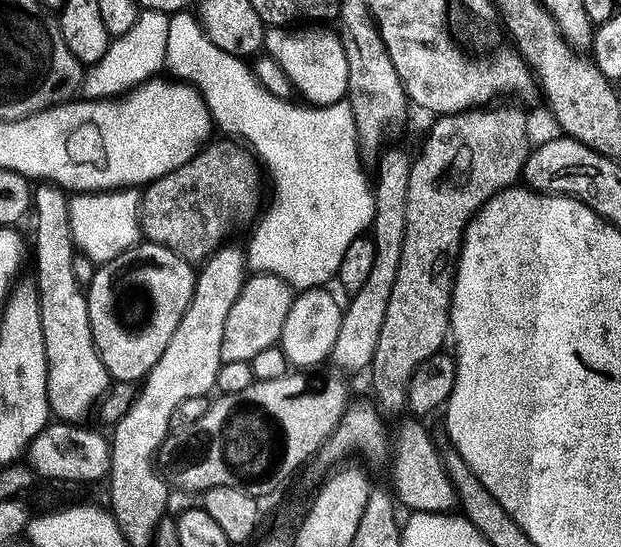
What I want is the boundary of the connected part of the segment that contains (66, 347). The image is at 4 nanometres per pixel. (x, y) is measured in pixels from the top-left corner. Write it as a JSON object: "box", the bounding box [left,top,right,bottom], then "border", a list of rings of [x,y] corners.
{"box":[33,183,112,425],"border":[[[42,183],[33,190],[36,217],[36,271],[46,337],[48,400],[53,416],[73,425],[85,422],[90,403],[99,404],[112,386],[112,378],[98,353],[90,325],[87,294],[74,274],[76,248],[69,221],[69,198],[53,184]]]}

